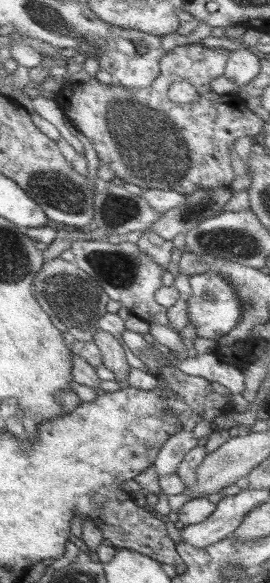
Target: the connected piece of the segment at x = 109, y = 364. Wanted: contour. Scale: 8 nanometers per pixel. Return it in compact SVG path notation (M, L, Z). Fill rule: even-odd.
M96 329L92 331L93 343L97 345L99 353L103 360L103 364L109 371L113 371L116 377L116 381L127 381L130 366L124 355L123 347L121 343L105 331Z

